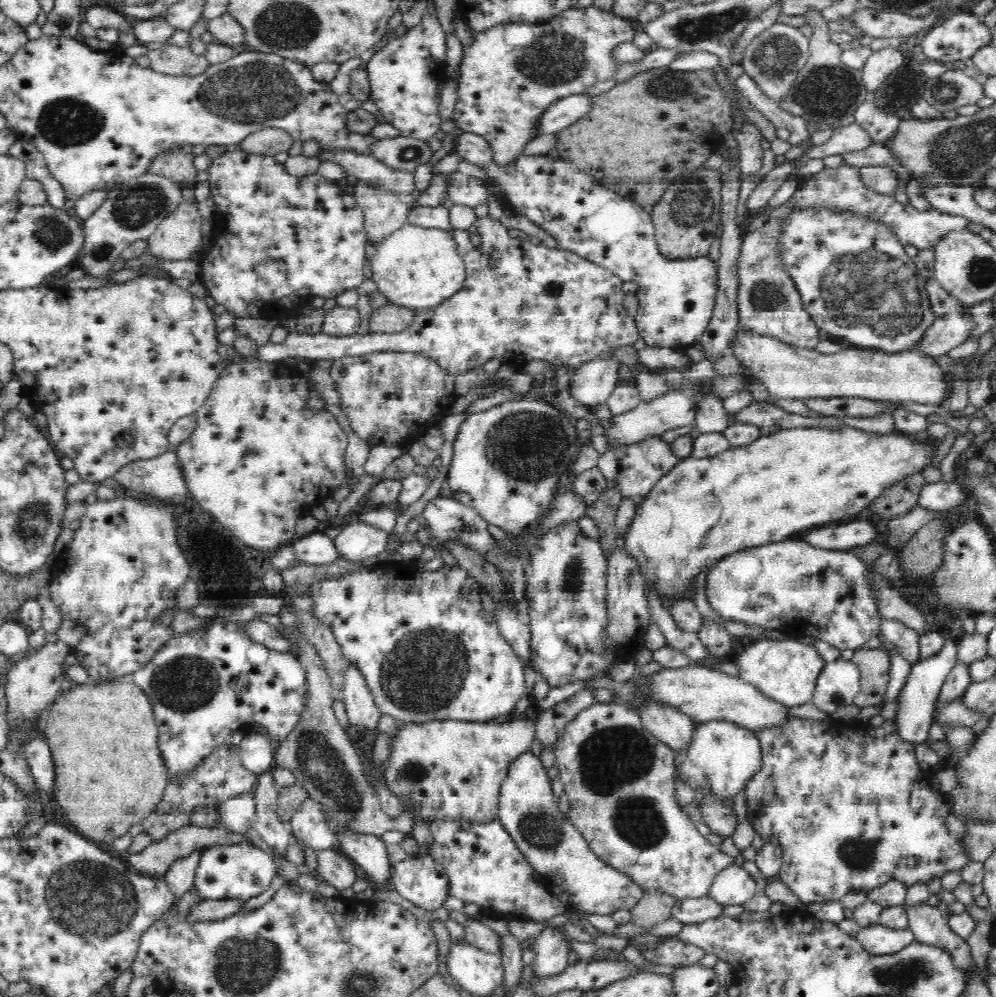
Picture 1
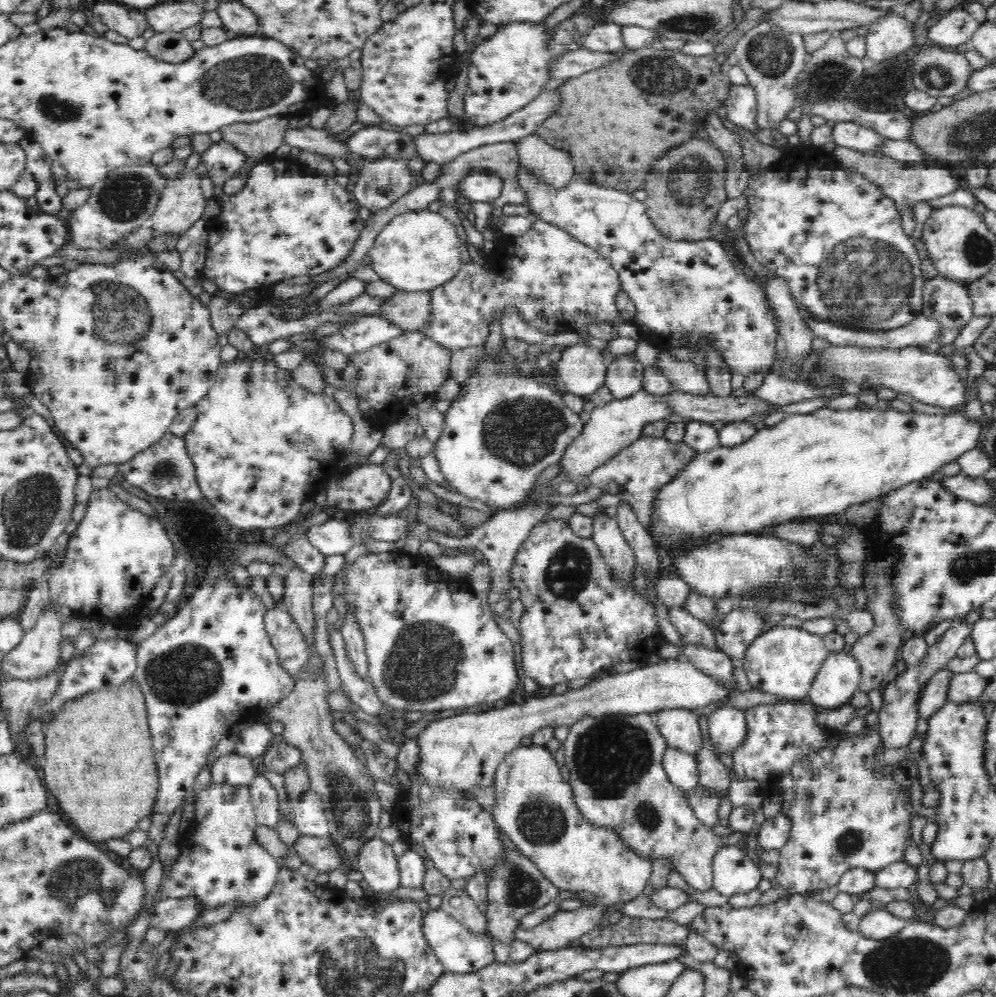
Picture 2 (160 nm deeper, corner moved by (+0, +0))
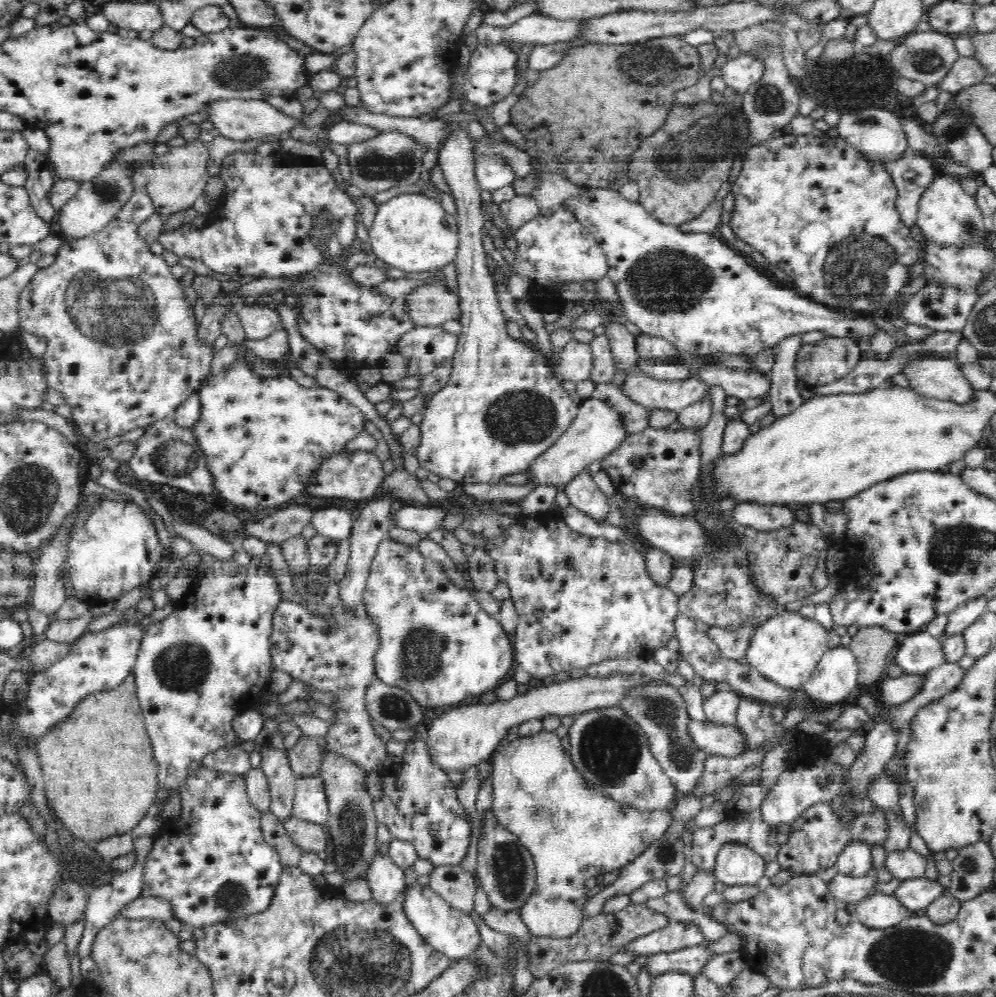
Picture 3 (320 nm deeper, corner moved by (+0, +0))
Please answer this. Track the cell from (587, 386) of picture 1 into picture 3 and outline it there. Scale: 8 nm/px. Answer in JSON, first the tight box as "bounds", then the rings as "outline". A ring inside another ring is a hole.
{"bounds":[555,339,592,383],"outline":[[[574,339],[557,355],[555,364],[558,365],[562,378],[578,383],[590,378],[592,361],[591,346]]]}

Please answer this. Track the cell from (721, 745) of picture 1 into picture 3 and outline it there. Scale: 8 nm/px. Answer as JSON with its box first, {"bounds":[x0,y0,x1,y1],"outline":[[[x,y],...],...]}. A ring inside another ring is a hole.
{"bounds":[703,689,741,725],"outline":[[[732,689],[714,691],[711,696],[703,699],[705,718],[716,725],[734,725],[741,698],[741,695]]]}

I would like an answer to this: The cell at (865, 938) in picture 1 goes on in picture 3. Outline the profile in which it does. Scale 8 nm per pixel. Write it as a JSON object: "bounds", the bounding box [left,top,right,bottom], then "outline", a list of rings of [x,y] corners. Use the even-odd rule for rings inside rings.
{"bounds":[854,892,914,929],"outline":[[[881,892],[858,901],[854,912],[856,920],[871,929],[890,929],[912,914],[914,912],[906,909],[895,893]]]}

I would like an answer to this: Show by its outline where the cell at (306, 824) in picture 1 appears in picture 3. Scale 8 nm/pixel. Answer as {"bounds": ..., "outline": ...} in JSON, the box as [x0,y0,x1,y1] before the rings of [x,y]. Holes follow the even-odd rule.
{"bounds":[294,775,329,826],"outline":[[[320,775],[298,777],[295,780],[294,817],[314,825],[325,826],[329,820],[329,806],[324,781]]]}

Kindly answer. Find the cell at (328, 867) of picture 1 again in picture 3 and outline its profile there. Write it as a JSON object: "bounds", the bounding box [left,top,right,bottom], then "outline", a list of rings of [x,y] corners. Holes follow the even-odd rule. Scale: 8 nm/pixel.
{"bounds":[281,814,326,853],"outline":[[[293,814],[289,816],[289,819],[285,818],[281,823],[294,844],[300,846],[300,849],[308,850],[308,853],[311,853],[320,852],[320,850],[326,848],[325,826],[301,821],[294,817]]]}

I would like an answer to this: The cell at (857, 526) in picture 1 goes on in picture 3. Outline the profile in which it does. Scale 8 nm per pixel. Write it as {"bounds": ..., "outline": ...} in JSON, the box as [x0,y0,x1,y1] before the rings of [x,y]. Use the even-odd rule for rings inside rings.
{"bounds":[731,502,795,532],"outline":[[[747,502],[736,505],[731,512],[731,521],[750,526],[756,532],[771,532],[772,529],[783,529],[795,525],[793,510],[782,505],[758,505]]]}

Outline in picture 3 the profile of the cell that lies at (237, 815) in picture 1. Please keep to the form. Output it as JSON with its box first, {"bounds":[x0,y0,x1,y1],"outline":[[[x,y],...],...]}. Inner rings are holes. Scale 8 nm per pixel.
{"bounds":[141,766,283,928],"outline":[[[202,766],[180,787],[181,812],[170,826],[160,827],[143,866],[141,895],[167,900],[175,918],[187,928],[210,926],[216,922],[240,920],[264,912],[282,877],[283,864],[276,848],[266,843],[261,831],[263,812],[250,803],[245,778],[224,774]]]}

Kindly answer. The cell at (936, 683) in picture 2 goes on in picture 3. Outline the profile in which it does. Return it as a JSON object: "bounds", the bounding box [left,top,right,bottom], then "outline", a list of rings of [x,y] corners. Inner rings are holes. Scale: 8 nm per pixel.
{"bounds":[878,673,924,708],"outline":[[[904,673],[903,676],[898,676],[898,678],[886,676],[878,684],[880,700],[885,708],[902,704],[911,699],[920,690],[922,684],[924,684],[924,676],[918,674]]]}

